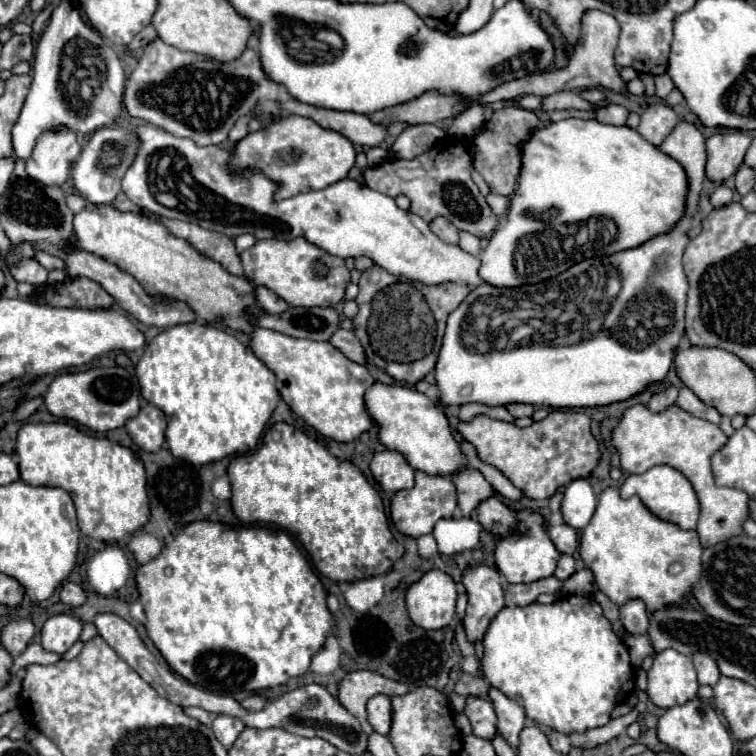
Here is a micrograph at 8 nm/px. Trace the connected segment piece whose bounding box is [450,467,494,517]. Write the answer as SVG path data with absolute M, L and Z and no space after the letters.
M462 467L460 471L456 471L450 477L456 485L458 491L458 505L462 509L462 513L468 517L474 513L476 505L488 497L494 495L492 485L484 479L484 475L478 469L472 467Z

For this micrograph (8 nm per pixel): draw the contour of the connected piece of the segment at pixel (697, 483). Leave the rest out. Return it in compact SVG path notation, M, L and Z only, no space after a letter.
M636 403L628 407L612 429L612 445L620 455L622 469L628 473L644 473L654 465L670 465L678 469L694 487L700 501L700 519L698 519L698 539L702 547L712 547L732 535L742 535L742 523L750 517L748 513L748 495L734 487L714 485L714 475L710 467L712 455L726 443L726 435L714 423L698 419L678 405L670 405L664 411L652 413L646 405Z

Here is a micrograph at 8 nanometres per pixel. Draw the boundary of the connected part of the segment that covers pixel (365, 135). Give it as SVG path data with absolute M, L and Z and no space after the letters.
M290 99L288 103L282 103L282 109L288 113L296 113L302 117L310 117L316 123L320 123L326 129L338 131L344 137L348 137L352 143L362 147L376 147L388 137L388 129L380 125L372 125L368 115L358 113L344 113L344 111L330 111L330 109L318 109L300 101Z

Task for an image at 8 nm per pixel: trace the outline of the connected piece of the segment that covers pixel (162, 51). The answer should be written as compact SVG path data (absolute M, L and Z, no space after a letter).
M154 39L150 45L144 47L138 67L132 71L132 75L126 81L124 105L132 117L158 125L158 127L164 127L168 133L172 133L176 137L194 139L198 145L220 145L228 139L230 129L234 127L234 123L240 117L244 117L248 113L256 113L256 115L276 113L280 91L282 91L282 87L278 83L266 79L262 65L260 65L258 51L246 49L232 63L218 63L216 59L210 59L206 55L186 53L186 51L180 51L180 49L164 43L162 39Z

